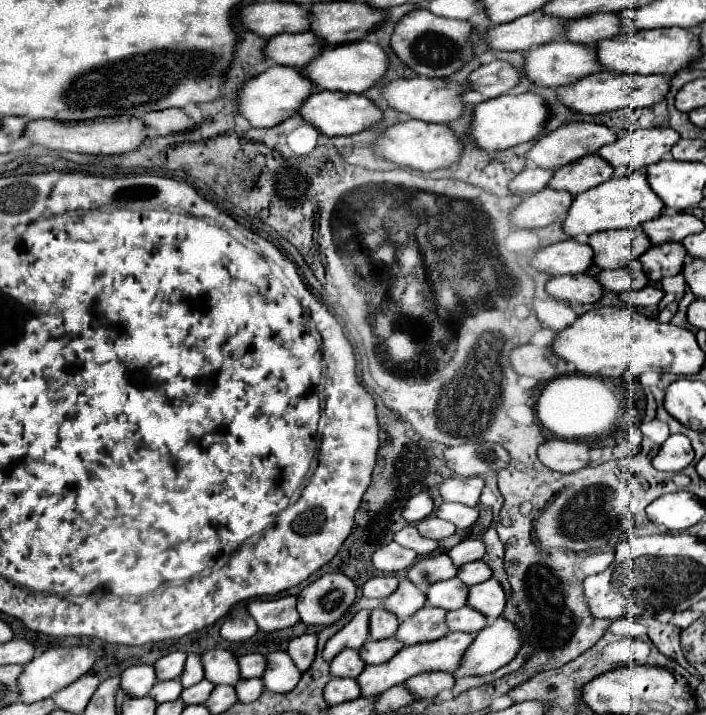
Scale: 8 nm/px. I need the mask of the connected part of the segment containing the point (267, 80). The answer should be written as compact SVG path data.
M272 65L258 77L252 77L244 83L238 95L238 113L244 115L252 127L274 127L294 113L300 111L302 103L316 91L316 85L300 71L284 65Z

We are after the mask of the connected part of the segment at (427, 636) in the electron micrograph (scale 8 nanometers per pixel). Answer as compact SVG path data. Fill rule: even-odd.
M432 605L422 607L410 619L400 623L396 631L396 639L400 639L404 645L414 645L414 643L426 643L444 637L448 633L446 613L448 611L440 607L432 607Z

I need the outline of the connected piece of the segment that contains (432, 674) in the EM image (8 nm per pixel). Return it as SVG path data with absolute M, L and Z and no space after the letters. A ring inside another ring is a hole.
M428 671L428 675L414 675L412 679L408 679L406 687L412 691L414 697L436 697L440 691L452 689L454 687L454 675L448 673L444 675L444 671Z

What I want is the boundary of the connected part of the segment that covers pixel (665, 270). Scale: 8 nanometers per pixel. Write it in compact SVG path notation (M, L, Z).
M662 243L652 245L642 257L644 273L650 281L660 281L668 275L678 275L686 263L686 249L682 243Z

